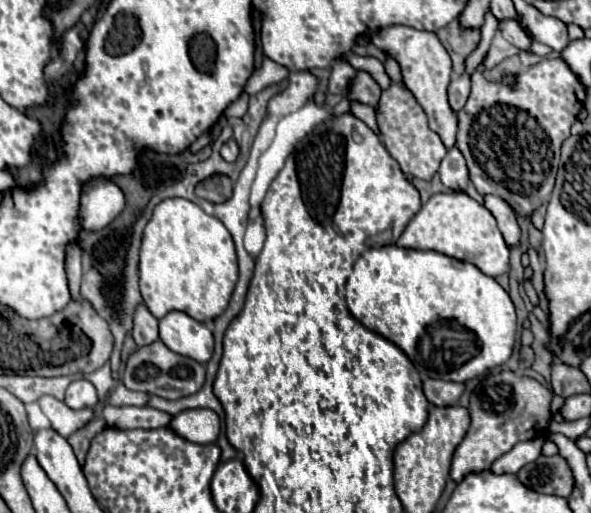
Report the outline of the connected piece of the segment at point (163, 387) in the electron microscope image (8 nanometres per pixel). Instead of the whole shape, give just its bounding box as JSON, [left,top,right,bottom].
[122,341,206,399]

